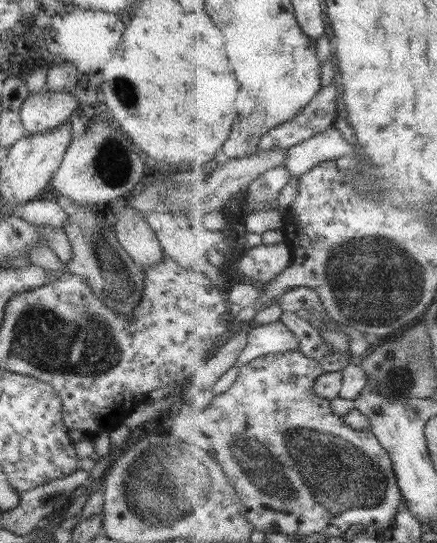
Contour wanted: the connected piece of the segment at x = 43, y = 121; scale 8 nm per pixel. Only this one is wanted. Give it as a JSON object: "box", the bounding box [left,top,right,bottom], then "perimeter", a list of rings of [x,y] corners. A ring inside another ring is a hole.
{"box":[20,91,81,134],"perimeter":[[[41,91],[30,93],[23,101],[20,121],[27,134],[37,134],[69,121],[73,114],[81,114],[80,102],[69,91]]]}

